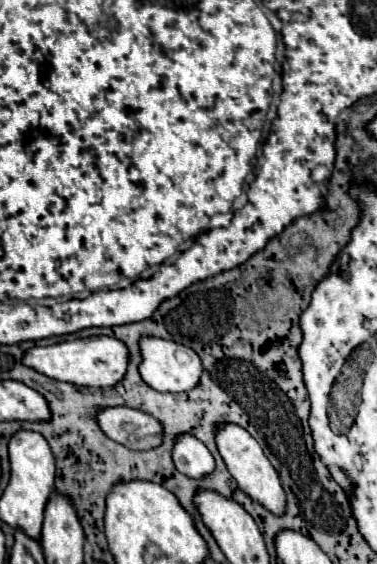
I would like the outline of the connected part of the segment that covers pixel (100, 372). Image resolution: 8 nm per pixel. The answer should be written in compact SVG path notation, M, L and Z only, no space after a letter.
M87 337L77 341L63 341L47 347L33 347L25 353L23 363L51 379L67 381L81 387L115 387L127 373L129 351L127 345L115 337Z

